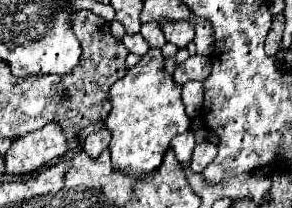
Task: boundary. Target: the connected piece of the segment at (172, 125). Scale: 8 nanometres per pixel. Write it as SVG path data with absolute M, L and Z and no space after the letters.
M149 49L141 61L131 67L123 79L115 81L109 89L111 111L105 119L111 131L111 161L115 171L131 177L153 173L169 147L169 141L189 129L189 117L181 103L181 85L175 85L171 75L163 71L163 55L159 49Z

